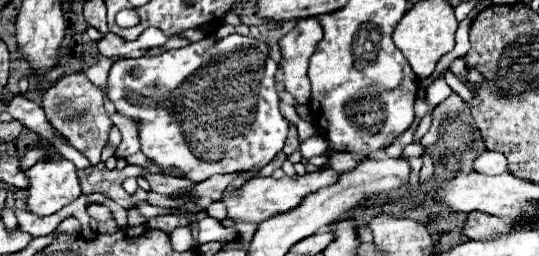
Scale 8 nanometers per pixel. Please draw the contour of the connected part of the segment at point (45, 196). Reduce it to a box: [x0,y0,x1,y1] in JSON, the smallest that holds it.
[27,157,81,215]

